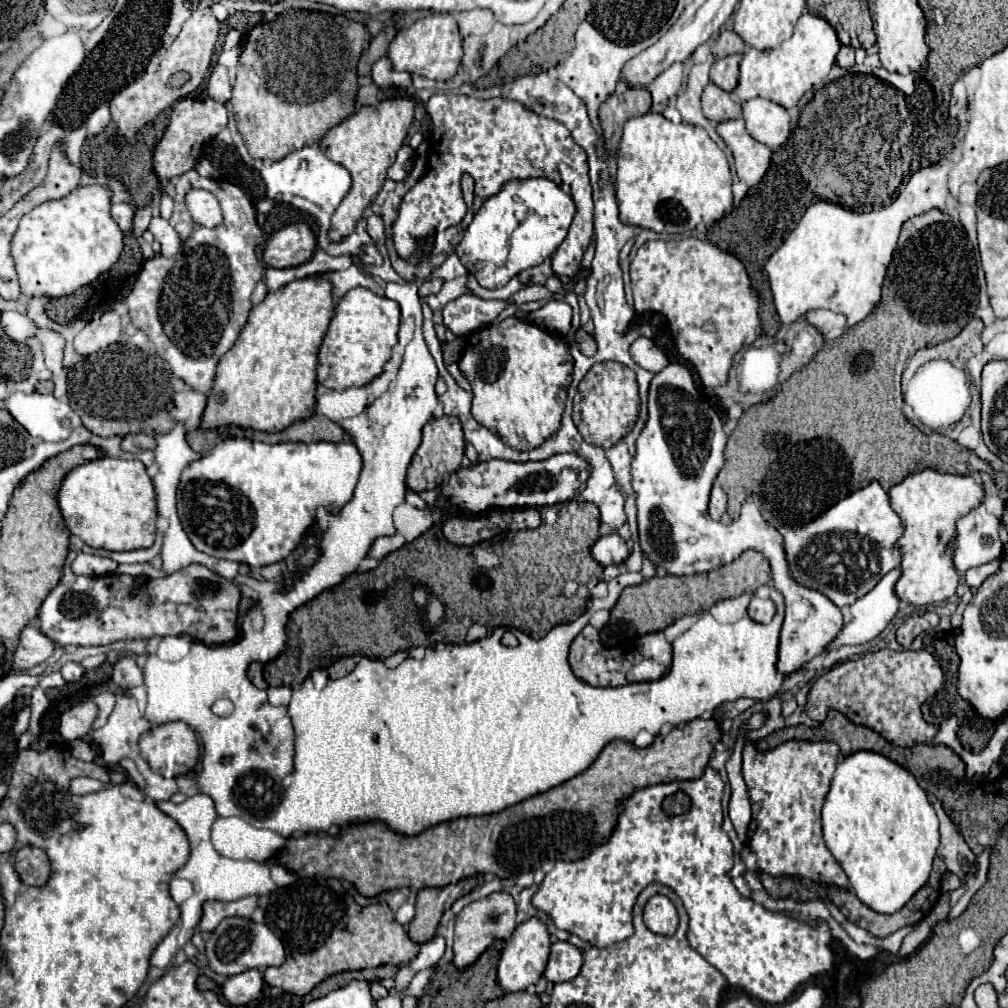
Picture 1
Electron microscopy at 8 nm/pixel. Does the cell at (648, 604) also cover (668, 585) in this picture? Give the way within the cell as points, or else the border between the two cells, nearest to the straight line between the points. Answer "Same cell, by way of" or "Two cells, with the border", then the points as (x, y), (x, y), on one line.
Same cell, by way of (662, 599)

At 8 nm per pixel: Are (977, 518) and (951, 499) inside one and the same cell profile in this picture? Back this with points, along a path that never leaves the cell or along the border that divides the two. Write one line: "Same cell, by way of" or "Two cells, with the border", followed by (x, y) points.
Two cells, with the border (961, 574), (956, 571), (956, 568), (953, 568), (955, 524), (960, 517), (983, 504)

